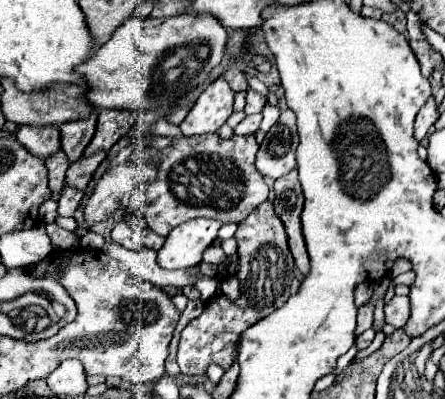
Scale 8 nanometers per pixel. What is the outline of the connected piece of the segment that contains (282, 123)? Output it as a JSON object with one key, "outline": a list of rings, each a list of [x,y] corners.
{"outline":[[[282,111],[256,153],[256,169],[270,179],[290,173],[296,169],[296,147],[296,117],[292,111]]]}

